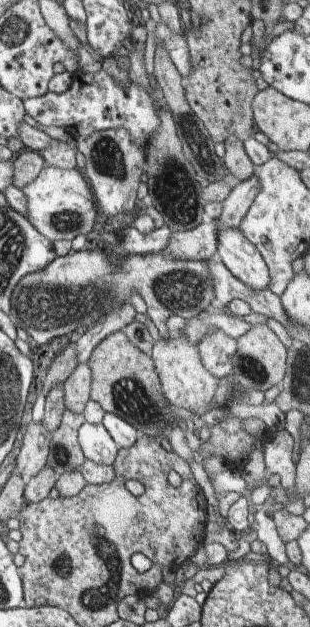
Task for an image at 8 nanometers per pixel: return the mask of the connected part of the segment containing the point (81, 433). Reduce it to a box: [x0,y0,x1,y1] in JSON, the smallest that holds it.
[78,423,119,466]

